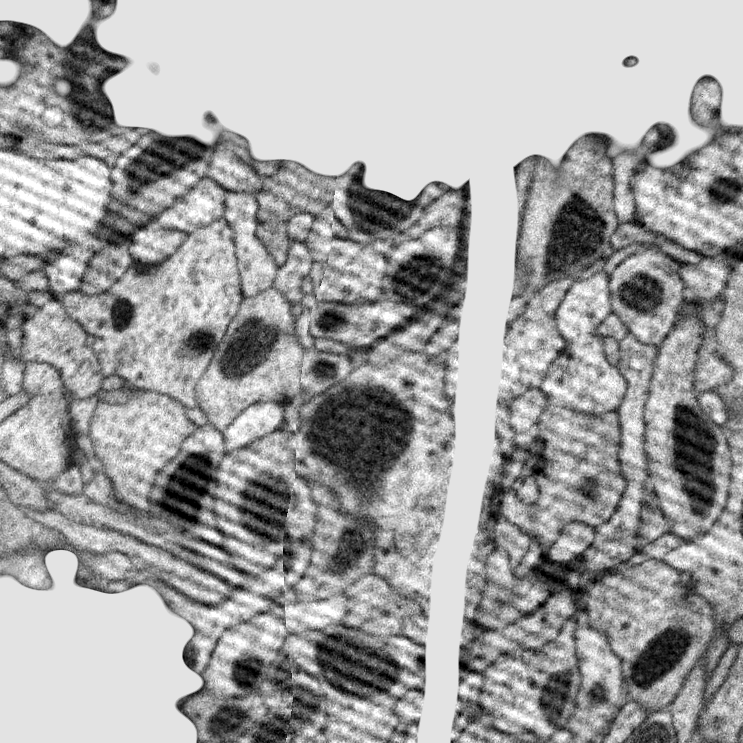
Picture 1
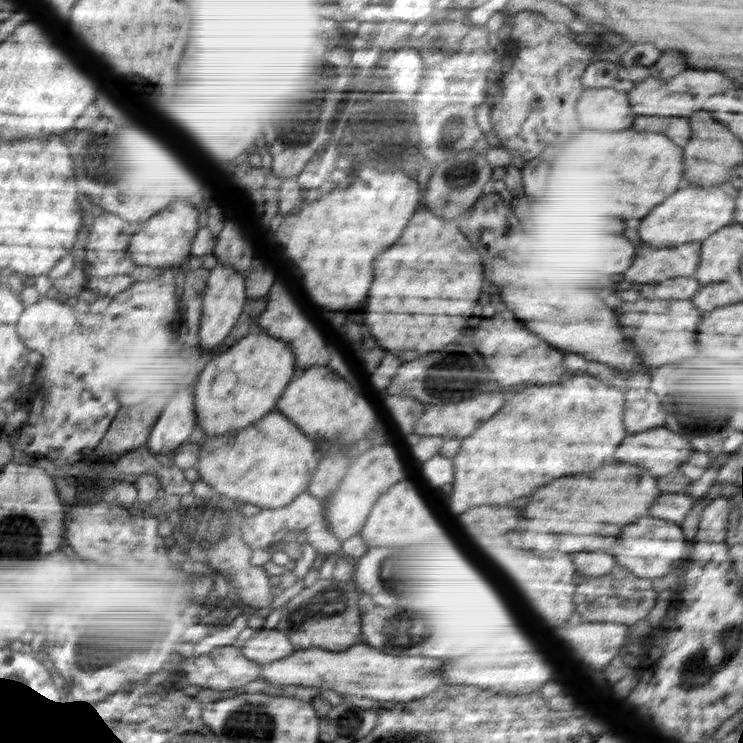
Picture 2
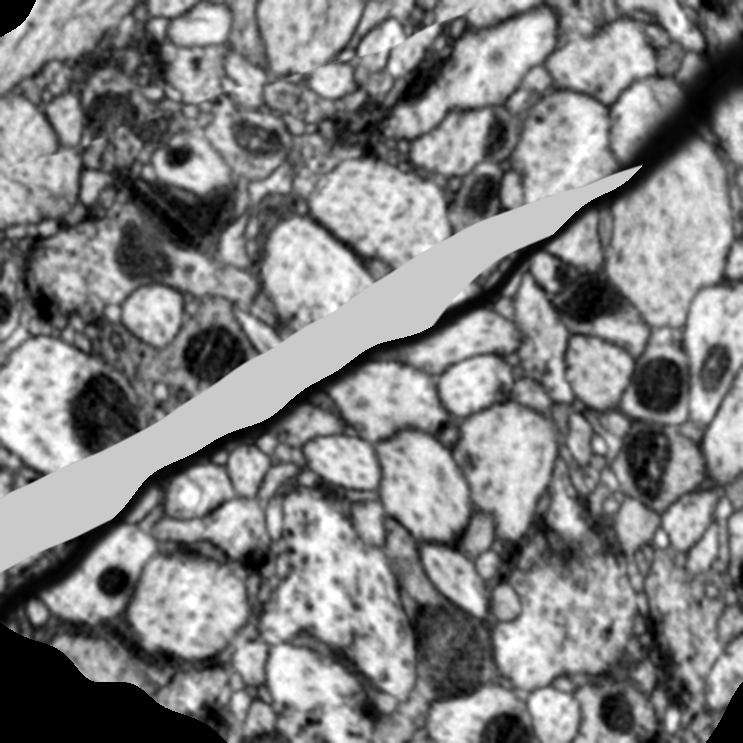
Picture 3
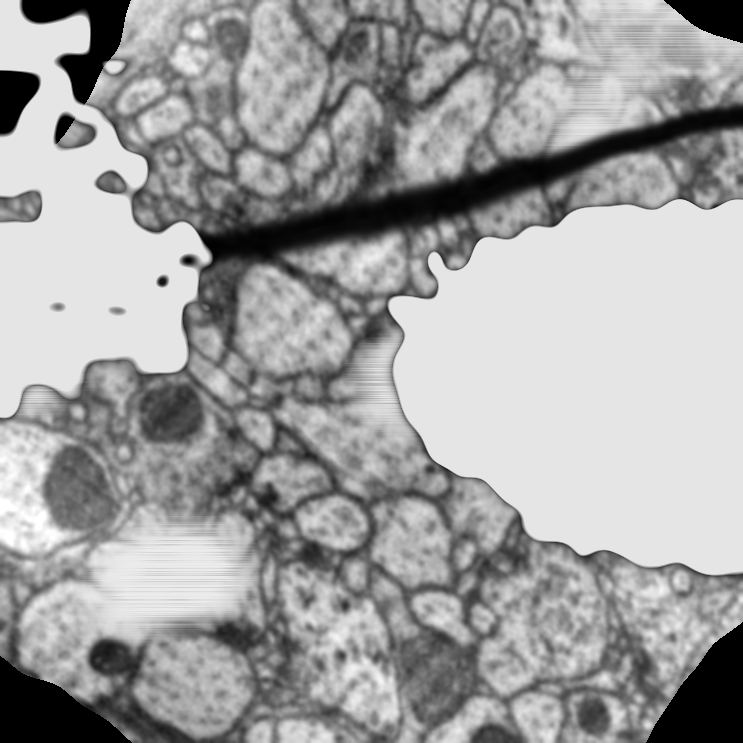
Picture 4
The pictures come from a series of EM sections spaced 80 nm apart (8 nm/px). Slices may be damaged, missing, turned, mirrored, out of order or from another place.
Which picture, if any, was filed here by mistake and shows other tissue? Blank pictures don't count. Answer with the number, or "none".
1

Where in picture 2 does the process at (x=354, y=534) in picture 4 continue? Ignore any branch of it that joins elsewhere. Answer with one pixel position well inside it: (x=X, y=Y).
(x=225, y=293)

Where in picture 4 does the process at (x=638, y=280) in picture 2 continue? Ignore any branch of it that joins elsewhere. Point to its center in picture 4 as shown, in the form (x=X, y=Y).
(x=346, y=67)

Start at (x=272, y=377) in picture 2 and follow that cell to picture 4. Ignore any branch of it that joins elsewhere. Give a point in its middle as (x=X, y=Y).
(x=411, y=541)

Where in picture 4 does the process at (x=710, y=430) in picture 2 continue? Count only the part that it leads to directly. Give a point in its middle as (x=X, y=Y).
(x=502, y=41)

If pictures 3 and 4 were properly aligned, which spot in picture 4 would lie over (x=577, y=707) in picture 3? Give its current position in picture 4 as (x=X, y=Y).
(x=555, y=708)

